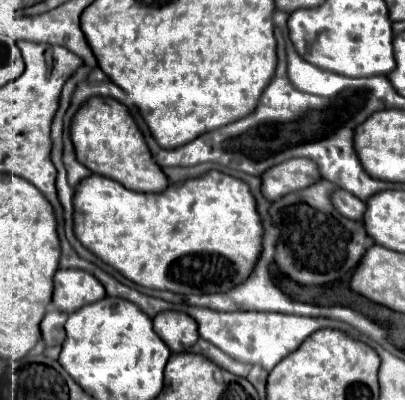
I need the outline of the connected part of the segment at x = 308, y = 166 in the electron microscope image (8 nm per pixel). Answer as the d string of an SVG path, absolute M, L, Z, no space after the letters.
M290 158L282 164L268 168L260 178L262 178L264 198L274 202L290 192L308 188L308 184L320 180L320 172L316 164L308 158Z

